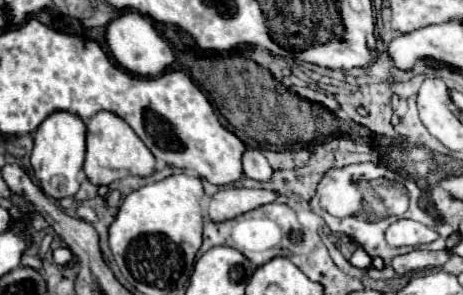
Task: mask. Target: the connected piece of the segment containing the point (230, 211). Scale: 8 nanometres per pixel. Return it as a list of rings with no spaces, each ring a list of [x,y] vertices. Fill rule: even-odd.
[[[223,187],[209,197],[209,217],[213,221],[233,219],[245,211],[275,201],[279,195],[269,189],[245,189],[245,187]]]

